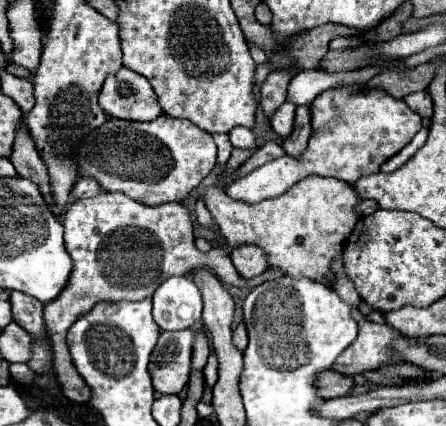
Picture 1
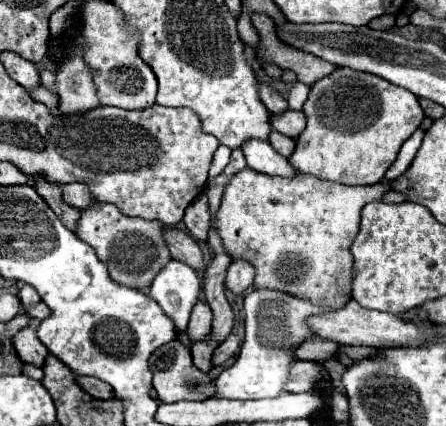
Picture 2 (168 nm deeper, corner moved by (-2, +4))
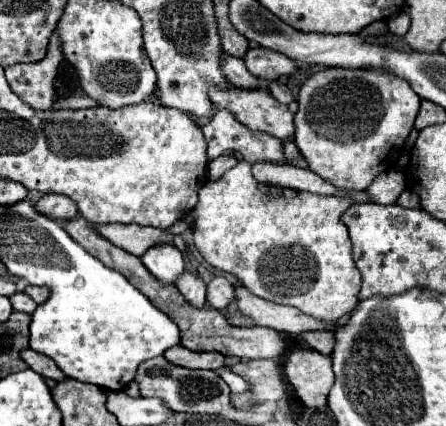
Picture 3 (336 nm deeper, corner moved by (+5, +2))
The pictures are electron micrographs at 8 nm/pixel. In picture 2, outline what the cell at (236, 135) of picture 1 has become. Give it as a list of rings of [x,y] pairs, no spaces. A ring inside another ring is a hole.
[[[248,141],[242,147],[248,167],[260,171],[264,175],[278,175],[278,177],[296,177],[300,171],[292,167],[292,163],[274,151],[268,141]]]

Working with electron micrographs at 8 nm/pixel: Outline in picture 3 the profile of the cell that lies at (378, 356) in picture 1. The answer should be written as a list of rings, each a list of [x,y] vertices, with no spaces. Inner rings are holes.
[[[77,215],[69,221],[63,221],[63,229],[69,233],[69,237],[79,243],[85,251],[89,251],[91,255],[95,255],[97,259],[101,259],[107,267],[119,271],[123,277],[127,277],[127,281],[137,287],[157,309],[165,311],[175,325],[181,331],[181,345],[191,349],[191,351],[219,351],[223,355],[235,355],[235,357],[249,357],[249,359],[283,359],[283,355],[287,353],[287,335],[285,333],[277,333],[269,327],[231,327],[227,323],[227,319],[211,307],[203,307],[203,309],[195,309],[191,307],[183,295],[179,293],[177,287],[173,285],[161,285],[141,263],[139,257],[115,247],[113,243],[109,243],[105,237],[101,237],[95,227],[85,221],[85,217]]]

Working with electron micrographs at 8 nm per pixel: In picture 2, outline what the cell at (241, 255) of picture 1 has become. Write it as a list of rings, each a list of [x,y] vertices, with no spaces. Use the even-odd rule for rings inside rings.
[[[234,261],[228,267],[226,273],[226,289],[230,289],[232,293],[242,293],[246,287],[252,285],[254,279],[254,267],[248,261]]]

